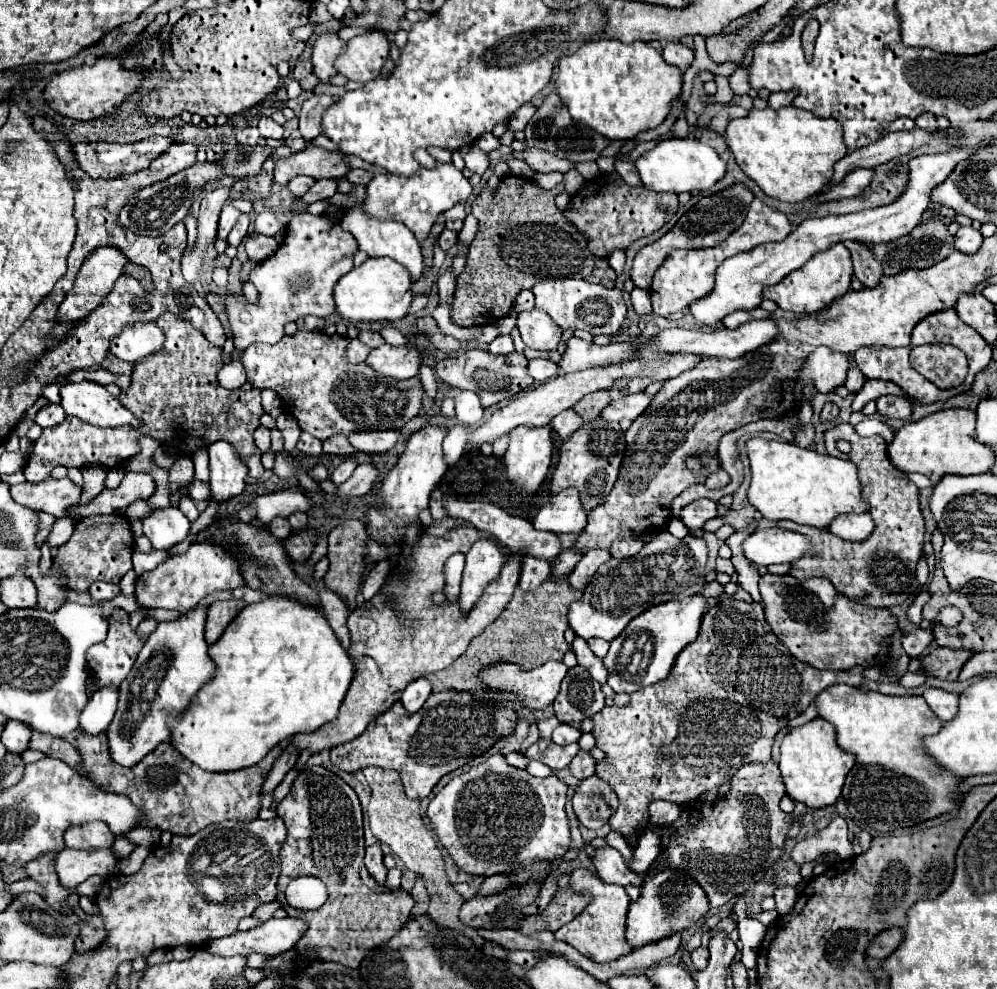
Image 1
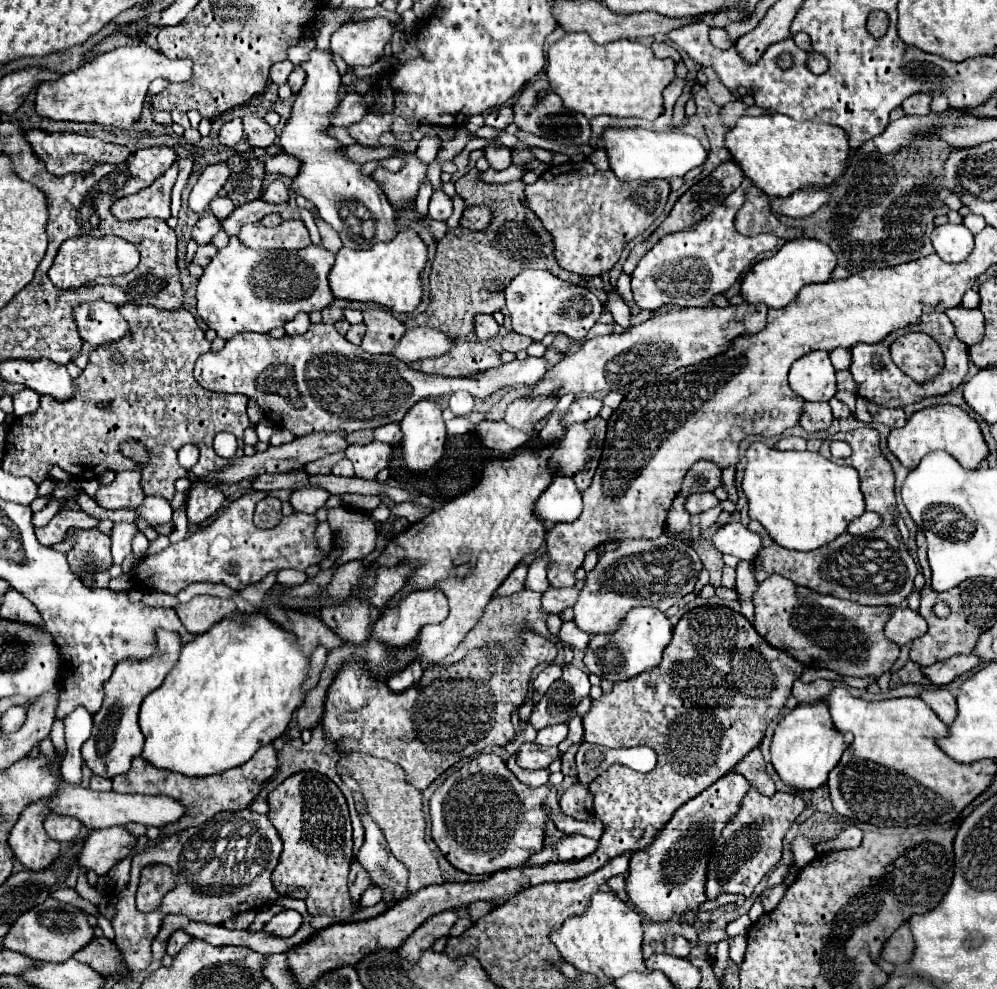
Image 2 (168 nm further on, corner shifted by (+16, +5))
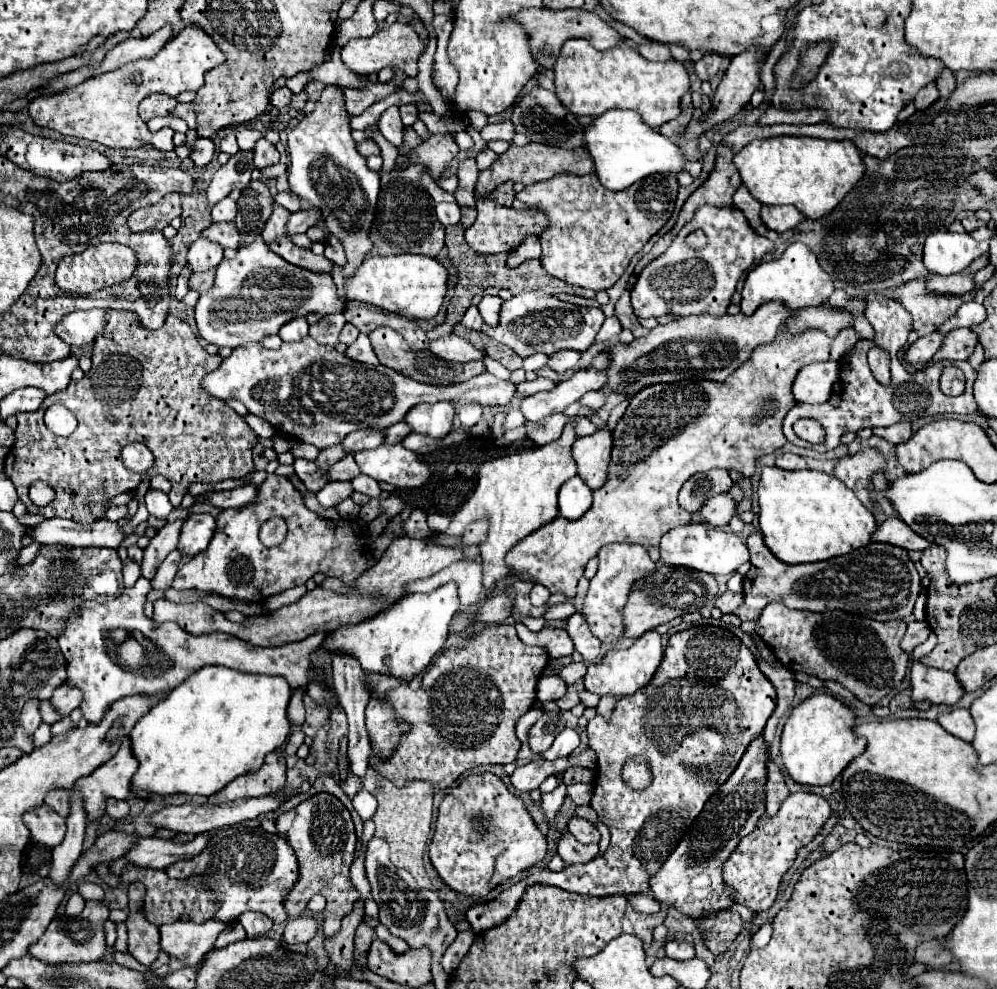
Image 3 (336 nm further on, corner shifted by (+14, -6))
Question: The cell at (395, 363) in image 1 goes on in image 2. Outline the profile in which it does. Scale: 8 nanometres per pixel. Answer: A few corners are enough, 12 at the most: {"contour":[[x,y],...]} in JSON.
{"contour":[[412,328],[392,354],[402,362],[444,356],[456,342],[436,328]]}

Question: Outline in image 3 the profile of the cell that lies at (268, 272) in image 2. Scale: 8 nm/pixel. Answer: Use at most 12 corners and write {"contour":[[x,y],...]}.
{"contour":[[258,234],[196,303],[216,347],[342,313],[330,273],[290,265]]}

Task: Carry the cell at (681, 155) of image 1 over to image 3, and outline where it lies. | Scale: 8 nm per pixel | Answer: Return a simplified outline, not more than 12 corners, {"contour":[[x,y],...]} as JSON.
{"contour":[[634,111],[584,129],[596,175],[624,191],[686,171],[682,149]]}

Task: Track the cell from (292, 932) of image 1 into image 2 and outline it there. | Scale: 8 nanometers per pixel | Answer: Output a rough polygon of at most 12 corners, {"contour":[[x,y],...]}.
{"contour":[[296,910],[276,914],[264,932],[290,938],[302,924]]}

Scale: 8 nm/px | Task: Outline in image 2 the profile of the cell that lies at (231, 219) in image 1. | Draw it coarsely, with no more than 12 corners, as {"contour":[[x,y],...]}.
{"contour":[[206,210],[192,230],[198,246],[206,246],[220,230],[220,220]]}

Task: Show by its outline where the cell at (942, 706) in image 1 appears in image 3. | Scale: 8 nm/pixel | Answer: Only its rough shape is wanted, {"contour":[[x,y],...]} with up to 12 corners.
{"contour":[[954,707],[938,715],[938,723],[954,737],[974,737],[968,709]]}

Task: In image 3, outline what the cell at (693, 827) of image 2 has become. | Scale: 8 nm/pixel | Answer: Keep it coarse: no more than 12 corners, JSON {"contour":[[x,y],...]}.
{"contour":[[750,743],[660,871],[652,897],[690,919],[730,907],[722,863],[764,813]]}

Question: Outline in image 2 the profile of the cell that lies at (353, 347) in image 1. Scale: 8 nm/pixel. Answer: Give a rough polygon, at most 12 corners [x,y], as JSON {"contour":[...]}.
{"contour":[[366,308],[360,348],[390,354],[406,332],[388,308]]}

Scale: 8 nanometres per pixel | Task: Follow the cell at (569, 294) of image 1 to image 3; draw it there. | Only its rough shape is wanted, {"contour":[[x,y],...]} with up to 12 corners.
{"contour":[[538,291],[504,301],[486,335],[520,357],[586,351],[602,309]]}

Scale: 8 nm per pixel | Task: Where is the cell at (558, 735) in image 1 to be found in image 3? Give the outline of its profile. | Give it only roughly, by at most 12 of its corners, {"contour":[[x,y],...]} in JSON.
{"contour":[[574,729],[554,739],[552,747],[542,753],[544,759],[568,757],[580,745]]}

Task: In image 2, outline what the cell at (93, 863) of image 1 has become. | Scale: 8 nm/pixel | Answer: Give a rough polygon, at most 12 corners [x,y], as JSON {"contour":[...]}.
{"contour":[[126,826],[90,830],[78,866],[98,876],[134,846]]}

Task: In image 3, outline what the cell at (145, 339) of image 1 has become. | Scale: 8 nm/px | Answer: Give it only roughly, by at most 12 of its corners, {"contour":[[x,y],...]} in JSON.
{"contour":[[104,309],[74,311],[56,327],[74,349],[104,333]]}

